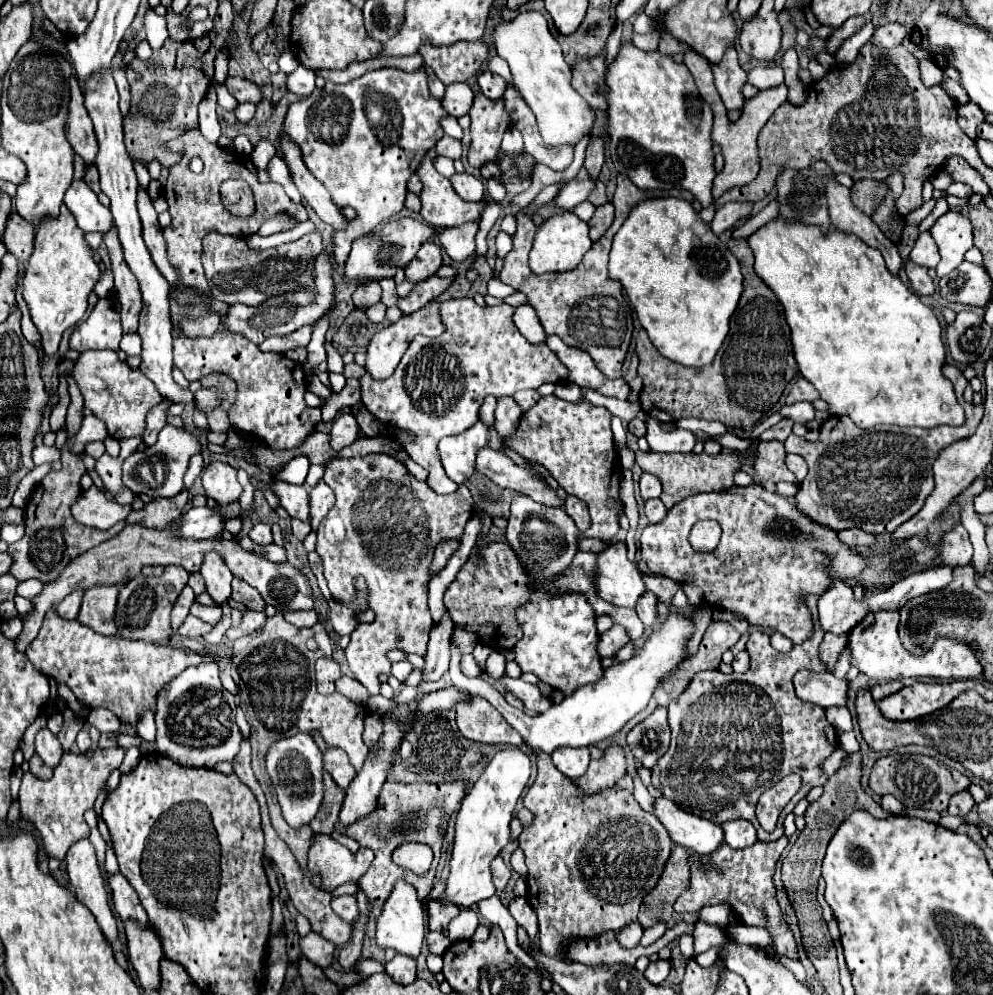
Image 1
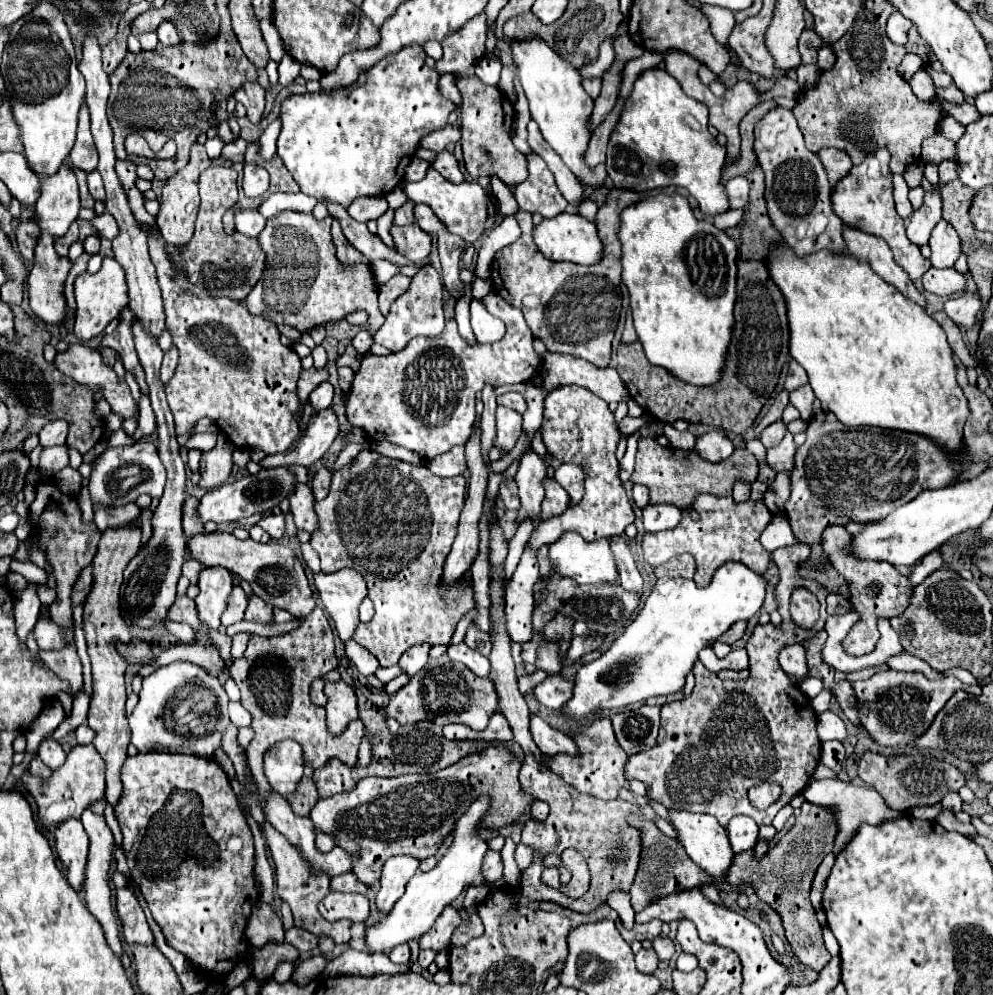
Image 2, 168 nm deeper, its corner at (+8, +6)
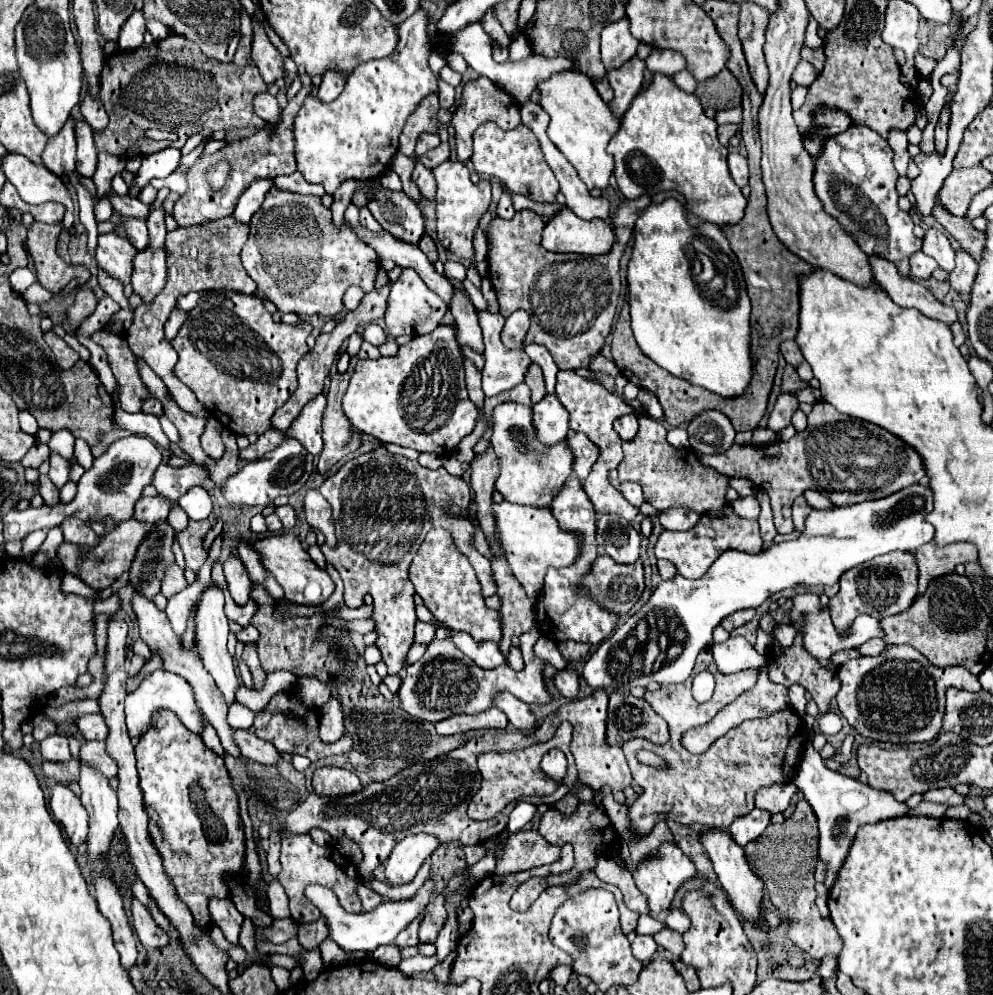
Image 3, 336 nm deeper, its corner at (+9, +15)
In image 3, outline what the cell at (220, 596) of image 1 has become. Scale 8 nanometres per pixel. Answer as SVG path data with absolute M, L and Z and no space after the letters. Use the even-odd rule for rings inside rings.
M208 588L202 594L202 598L196 606L196 640L194 640L194 644L196 644L196 652L202 658L204 668L212 674L218 690L222 692L226 704L230 706L230 704L236 702L236 690L238 690L240 682L238 682L238 676L236 676L234 660L226 650L228 634L230 634L230 628L228 628L228 620L226 620L226 614L224 614L224 594L218 588Z

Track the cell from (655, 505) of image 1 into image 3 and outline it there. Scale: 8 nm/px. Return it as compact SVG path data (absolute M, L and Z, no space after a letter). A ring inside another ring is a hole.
M670 508L670 510L664 510L658 518L666 530L692 530L698 524L700 514L694 510Z

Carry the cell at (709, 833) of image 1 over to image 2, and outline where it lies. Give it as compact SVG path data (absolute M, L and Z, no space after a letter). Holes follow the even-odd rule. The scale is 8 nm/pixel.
M669 811L671 825L677 831L677 841L685 847L687 855L707 873L711 873L715 879L721 879L723 873L729 867L729 861L733 859L733 851L727 839L727 831L711 817L705 813L687 813L687 811Z

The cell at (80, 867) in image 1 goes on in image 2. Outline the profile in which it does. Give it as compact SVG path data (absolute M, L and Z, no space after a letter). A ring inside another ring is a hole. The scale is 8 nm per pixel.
M77 819L63 821L63 825L55 829L55 849L61 863L65 865L65 877L69 885L73 885L79 895L83 895L89 839Z

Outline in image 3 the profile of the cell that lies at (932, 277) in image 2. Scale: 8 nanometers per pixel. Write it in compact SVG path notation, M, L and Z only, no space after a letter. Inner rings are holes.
M914 252L910 256L910 276L918 278L918 280L926 280L926 278L930 278L934 268L936 268L936 262L930 256L926 256L924 252Z

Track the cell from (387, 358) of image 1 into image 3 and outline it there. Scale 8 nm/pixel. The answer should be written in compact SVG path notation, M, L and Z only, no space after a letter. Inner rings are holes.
M404 268L400 278L396 282L392 282L392 286L390 286L388 310L386 310L386 316L384 316L386 332L394 338L402 336L402 334L412 334L412 336L428 334L428 332L432 332L440 326L442 316L446 314L446 310L448 308L440 300L440 296L436 296L412 268Z

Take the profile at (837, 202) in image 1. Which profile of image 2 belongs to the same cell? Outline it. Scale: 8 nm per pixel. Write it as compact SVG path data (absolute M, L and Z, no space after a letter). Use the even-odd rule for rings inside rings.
M845 225L843 227L843 241L845 241L847 253L869 261L869 265L873 267L873 271L879 277L883 277L887 283L897 287L905 297L909 297L915 303L919 303L921 307L925 307L925 299L919 295L919 291L915 289L909 275L895 263L889 245L881 237L875 237L875 235L869 235L869 233L863 233L855 227Z

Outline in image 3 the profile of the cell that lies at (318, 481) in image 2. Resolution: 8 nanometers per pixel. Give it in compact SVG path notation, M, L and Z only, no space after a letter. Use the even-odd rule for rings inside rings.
M364 340L360 352L350 358L348 370L346 370L344 374L338 374L338 372L336 372L336 374L332 374L332 378L330 378L330 390L328 390L328 396L326 396L326 398L328 398L328 404L326 404L324 420L322 420L322 426L324 426L324 432L322 432L324 450L322 450L320 458L318 458L318 472L320 472L320 474L326 474L338 460L346 458L348 454L352 454L354 450L358 450L358 448L362 446L362 432L360 432L358 428L354 428L352 422L346 418L346 414L344 414L344 410L342 410L342 396L344 396L344 392L346 392L346 388L348 388L348 380L350 380L350 376L352 376L352 372L354 372L354 366L358 364L358 360L362 360L362 358L378 358L378 356L380 356L380 350Z

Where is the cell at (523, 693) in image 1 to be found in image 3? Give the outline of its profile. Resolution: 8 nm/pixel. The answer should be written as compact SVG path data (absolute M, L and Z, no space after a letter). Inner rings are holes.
M564 668L564 670L560 670L558 674L556 674L556 678L554 678L554 682L556 682L556 688L560 690L560 694L564 696L564 698L576 698L578 696L578 674L574 672L574 670L570 670L570 668Z

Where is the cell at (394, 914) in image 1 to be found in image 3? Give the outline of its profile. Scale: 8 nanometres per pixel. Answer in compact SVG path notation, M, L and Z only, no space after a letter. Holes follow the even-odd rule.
M412 834L396 844L388 862L386 862L386 876L392 886L408 884L414 880L420 866L434 854L440 846L440 840L432 834Z

